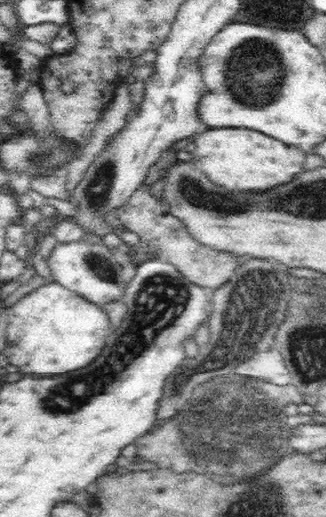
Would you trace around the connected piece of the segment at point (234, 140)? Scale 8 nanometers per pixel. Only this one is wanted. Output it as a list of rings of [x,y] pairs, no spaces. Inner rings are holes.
[[[251,128],[208,129],[195,138],[195,144],[194,155],[198,168],[204,171],[212,182],[226,187],[231,193],[240,190],[266,190],[266,188],[272,188],[272,186],[292,180],[298,172],[303,170],[302,164],[304,164],[305,156],[308,153],[295,144],[286,144]]]

